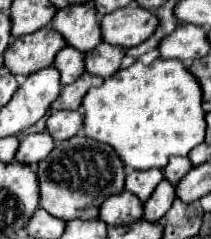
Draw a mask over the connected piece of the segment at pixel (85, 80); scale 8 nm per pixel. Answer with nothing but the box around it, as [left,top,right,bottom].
[52,73,104,111]

